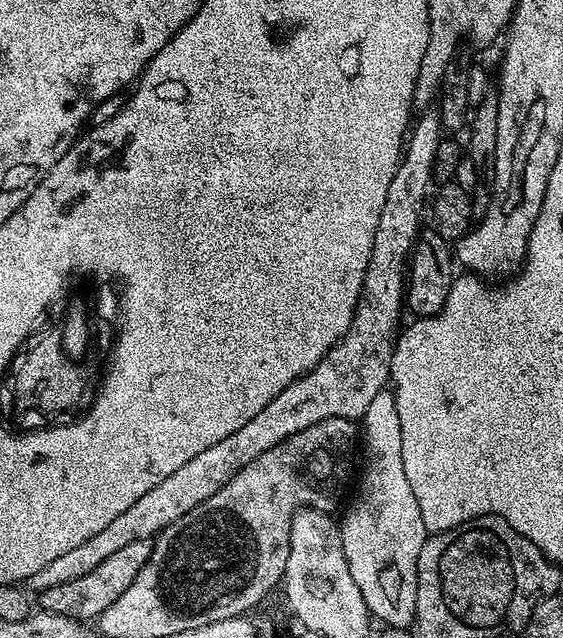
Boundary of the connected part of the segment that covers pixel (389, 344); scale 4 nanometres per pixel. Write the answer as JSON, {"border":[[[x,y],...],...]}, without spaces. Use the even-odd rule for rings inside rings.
{"border":[[[425,109],[418,115],[421,116],[418,119],[416,116],[403,144],[401,160],[395,169],[395,177],[391,177],[391,186],[387,189],[387,201],[383,201],[383,213],[379,213],[379,223],[375,225],[375,241],[371,249],[367,273],[363,281],[361,295],[357,299],[357,307],[353,311],[353,320],[345,335],[314,365],[312,371],[291,381],[291,385],[287,385],[287,389],[283,389],[283,393],[279,393],[279,397],[267,401],[267,405],[263,405],[263,409],[259,409],[259,413],[255,413],[255,417],[251,417],[251,421],[247,421],[247,425],[243,425],[243,429],[231,433],[231,437],[223,437],[223,441],[211,445],[211,449],[203,449],[203,453],[191,457],[191,461],[187,461],[187,465],[182,465],[179,469],[175,469],[175,473],[171,473],[171,477],[169,477],[169,517],[171,517],[172,523],[179,521],[179,517],[183,517],[183,513],[191,513],[191,509],[195,509],[195,505],[203,505],[203,501],[207,501],[207,497],[215,497],[215,493],[219,489],[223,489],[223,485],[227,485],[227,481],[231,481],[231,477],[235,477],[235,473],[239,473],[239,469],[243,469],[243,465],[251,465],[251,461],[255,461],[255,457],[259,457],[259,453],[267,453],[267,449],[275,449],[275,445],[279,445],[287,436],[299,433],[303,429],[311,429],[311,425],[319,425],[319,421],[328,419],[360,421],[363,413],[367,413],[367,405],[371,405],[375,393],[386,390],[387,384],[390,382],[389,370],[393,360],[395,340],[399,334],[397,322],[401,319],[401,311],[403,312],[405,302],[407,264],[413,242],[417,239],[417,232],[423,227],[420,211],[424,207],[426,210],[427,207],[427,196],[431,191],[429,183],[434,182],[435,149],[439,149],[443,138],[441,117],[436,110]]]}

